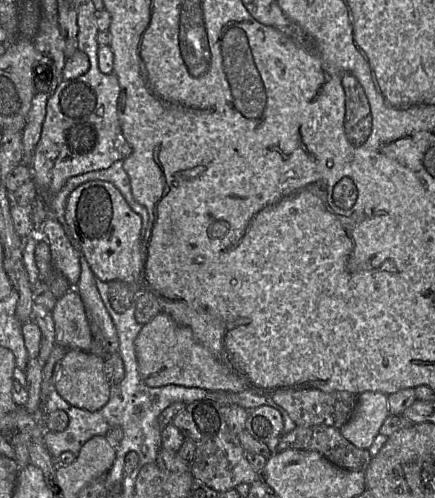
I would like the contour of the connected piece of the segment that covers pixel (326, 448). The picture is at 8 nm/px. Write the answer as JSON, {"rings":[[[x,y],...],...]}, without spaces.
{"rings":[[[317,425],[308,428],[297,426],[288,434],[281,435],[276,447],[276,453],[288,449],[317,451],[334,465],[347,470],[365,471],[371,462],[368,449],[361,449],[354,446],[343,437],[338,428],[326,425]]]}

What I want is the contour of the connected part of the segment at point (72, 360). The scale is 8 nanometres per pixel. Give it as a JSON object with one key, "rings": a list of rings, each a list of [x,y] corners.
{"rings":[[[68,349],[56,381],[56,390],[70,405],[98,411],[110,398],[110,382],[106,379],[104,359],[91,352]]]}

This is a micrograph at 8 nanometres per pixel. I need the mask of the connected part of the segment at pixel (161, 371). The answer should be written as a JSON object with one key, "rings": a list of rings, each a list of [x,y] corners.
{"rings":[[[160,313],[143,325],[134,342],[139,375],[149,387],[181,385],[209,391],[243,392],[248,385],[232,369],[220,362],[194,337],[190,328],[180,325],[173,318]]]}

